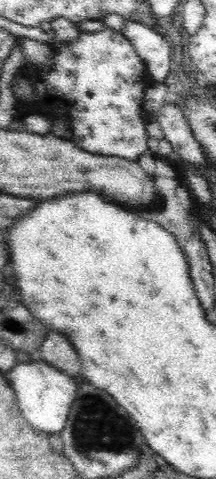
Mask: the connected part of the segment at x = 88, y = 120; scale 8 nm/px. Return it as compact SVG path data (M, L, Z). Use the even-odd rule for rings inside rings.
M104 26L101 31L93 33L82 32L75 42L52 47L53 62L50 67L25 67L28 79L34 88L36 97L32 104L17 105L18 118L27 112L40 112L47 117L63 113L72 125L73 137L70 139L77 147L86 152L101 156L114 156L137 160L148 154L148 135L146 123L150 119L144 112L145 89L149 85L149 73L146 71L143 59L137 54L131 41L122 33Z

